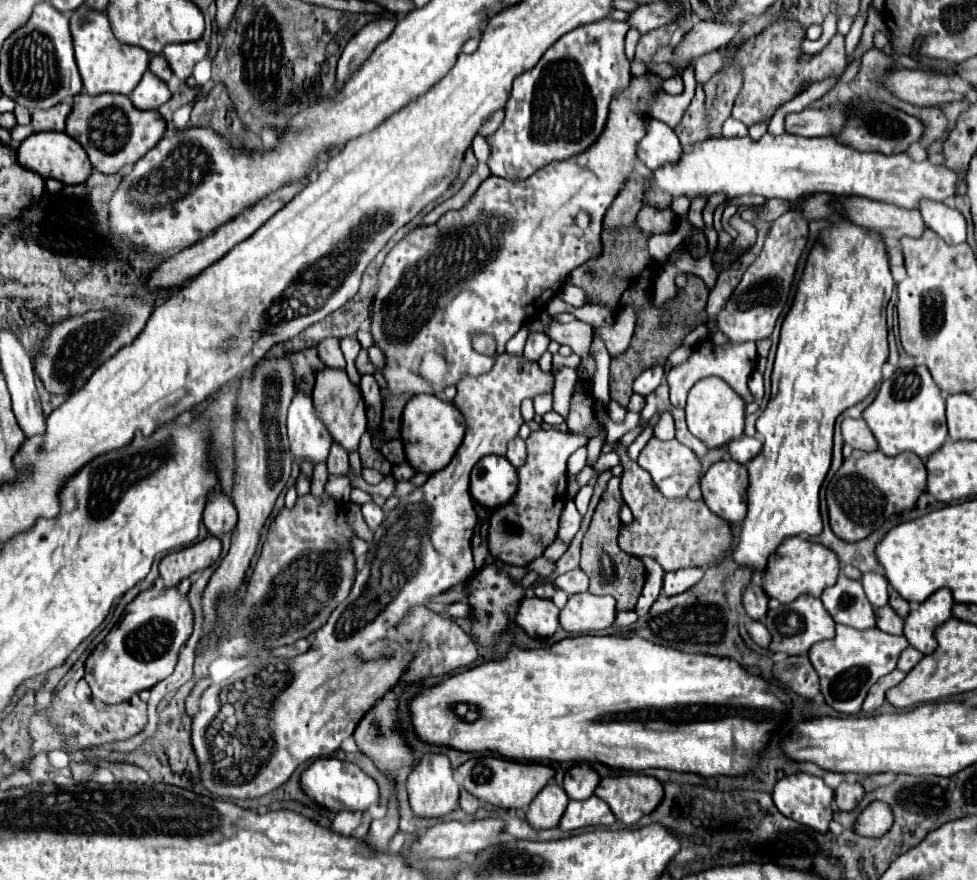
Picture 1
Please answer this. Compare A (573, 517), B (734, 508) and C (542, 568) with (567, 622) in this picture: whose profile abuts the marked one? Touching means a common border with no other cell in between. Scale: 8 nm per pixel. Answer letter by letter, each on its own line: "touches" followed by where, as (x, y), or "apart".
A: apart
B: apart
C: apart

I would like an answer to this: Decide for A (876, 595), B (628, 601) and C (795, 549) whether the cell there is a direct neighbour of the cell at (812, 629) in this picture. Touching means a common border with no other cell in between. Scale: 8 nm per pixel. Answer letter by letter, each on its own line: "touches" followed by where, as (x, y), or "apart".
A: apart
B: apart
C: touches (799, 597)

